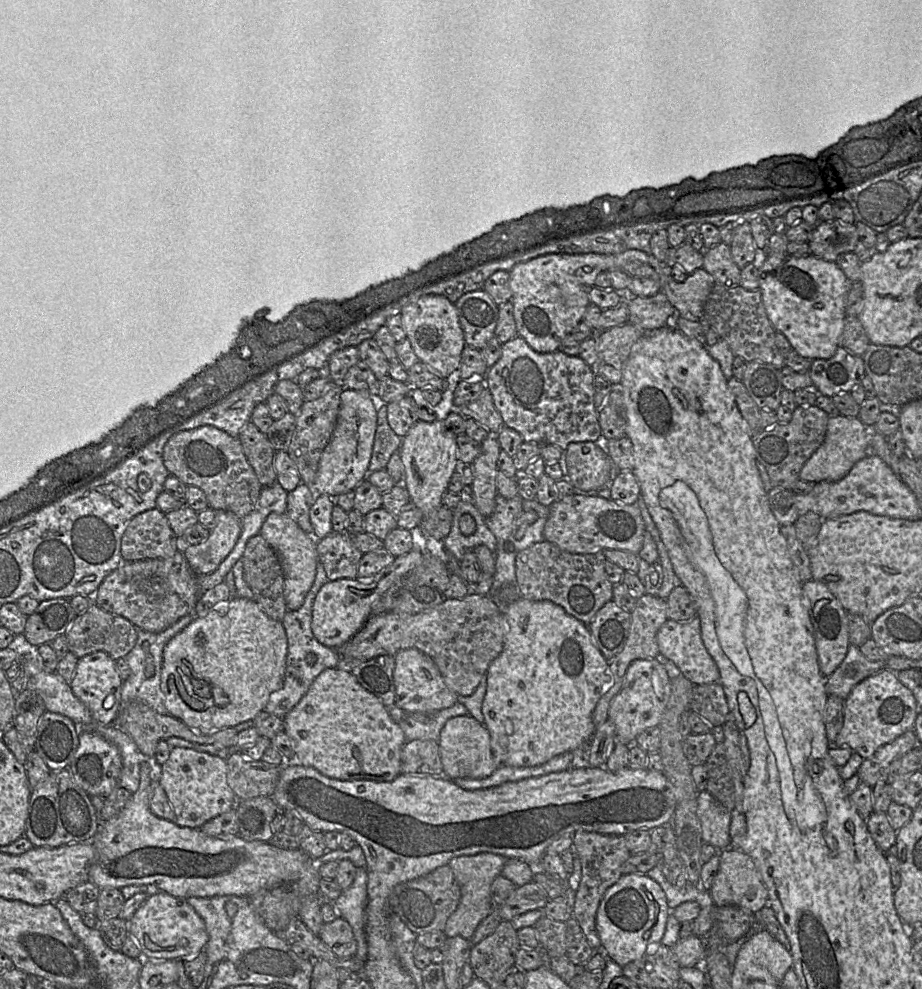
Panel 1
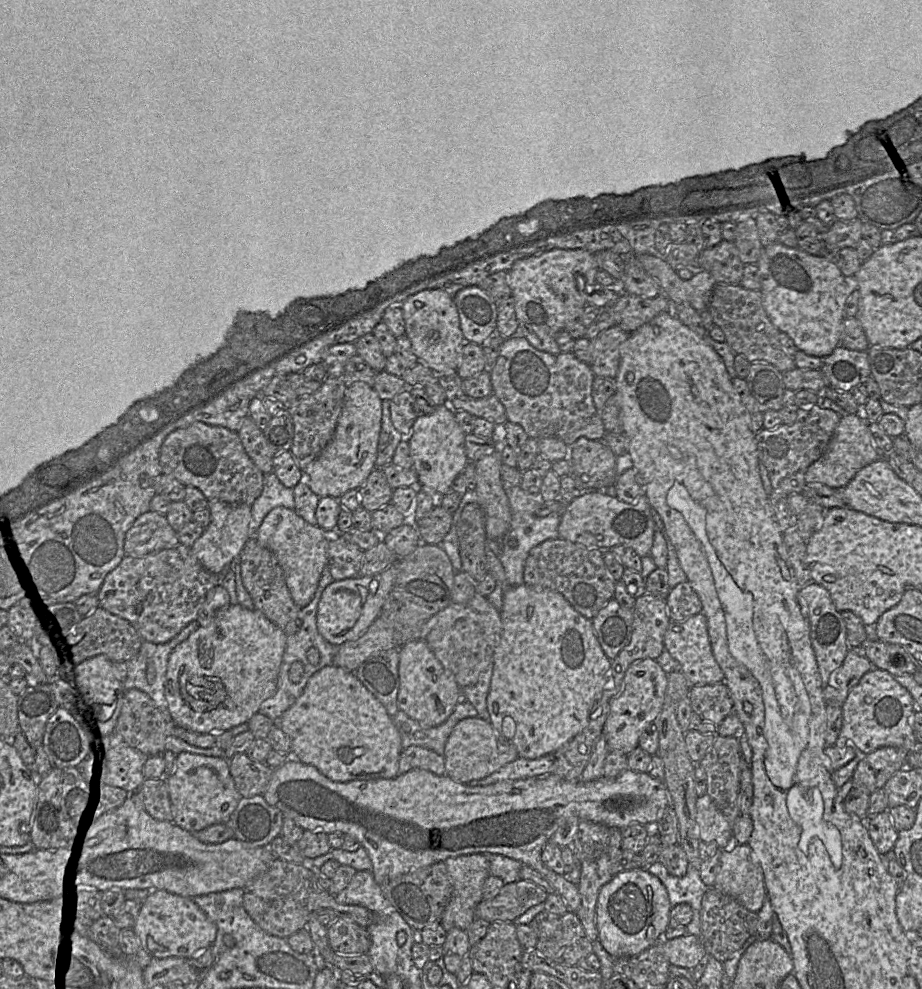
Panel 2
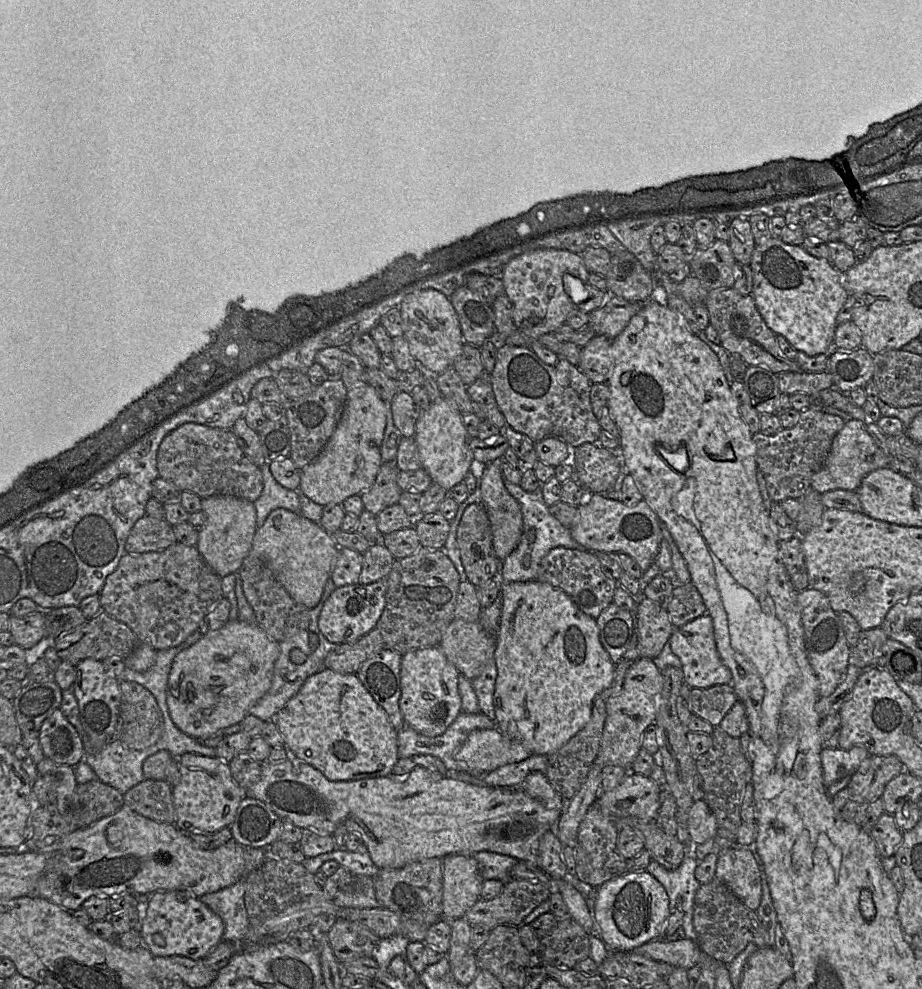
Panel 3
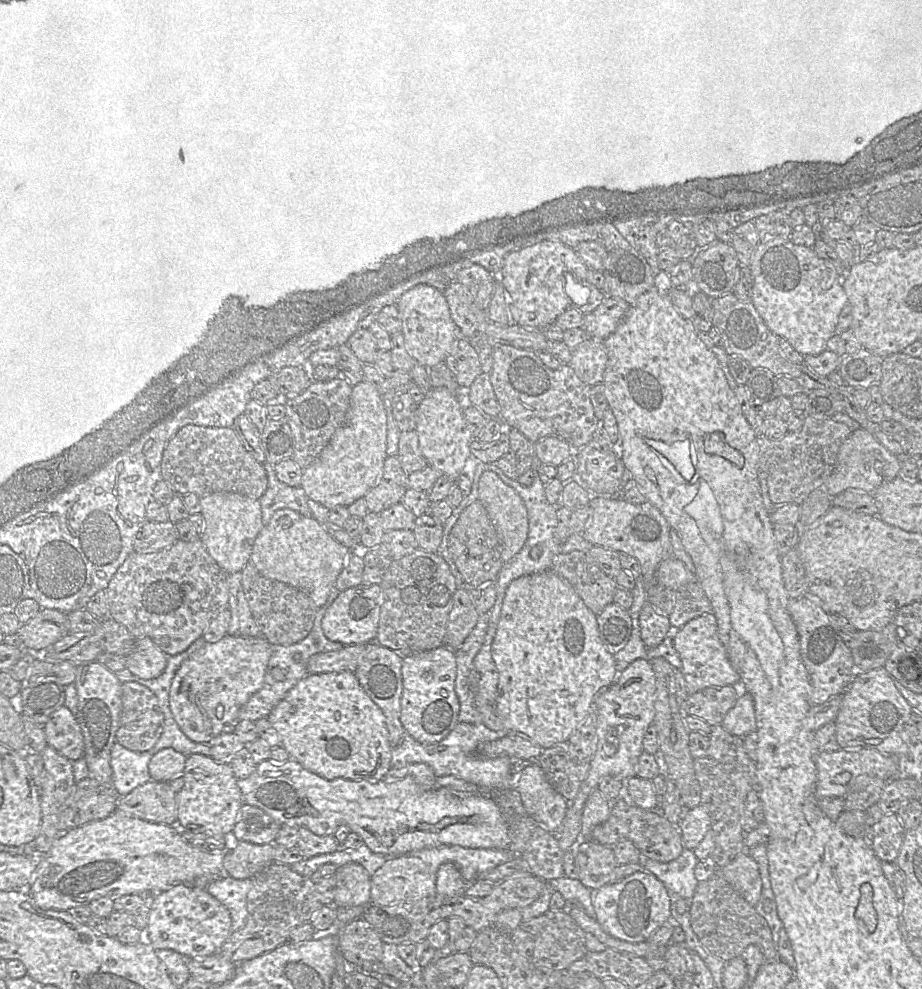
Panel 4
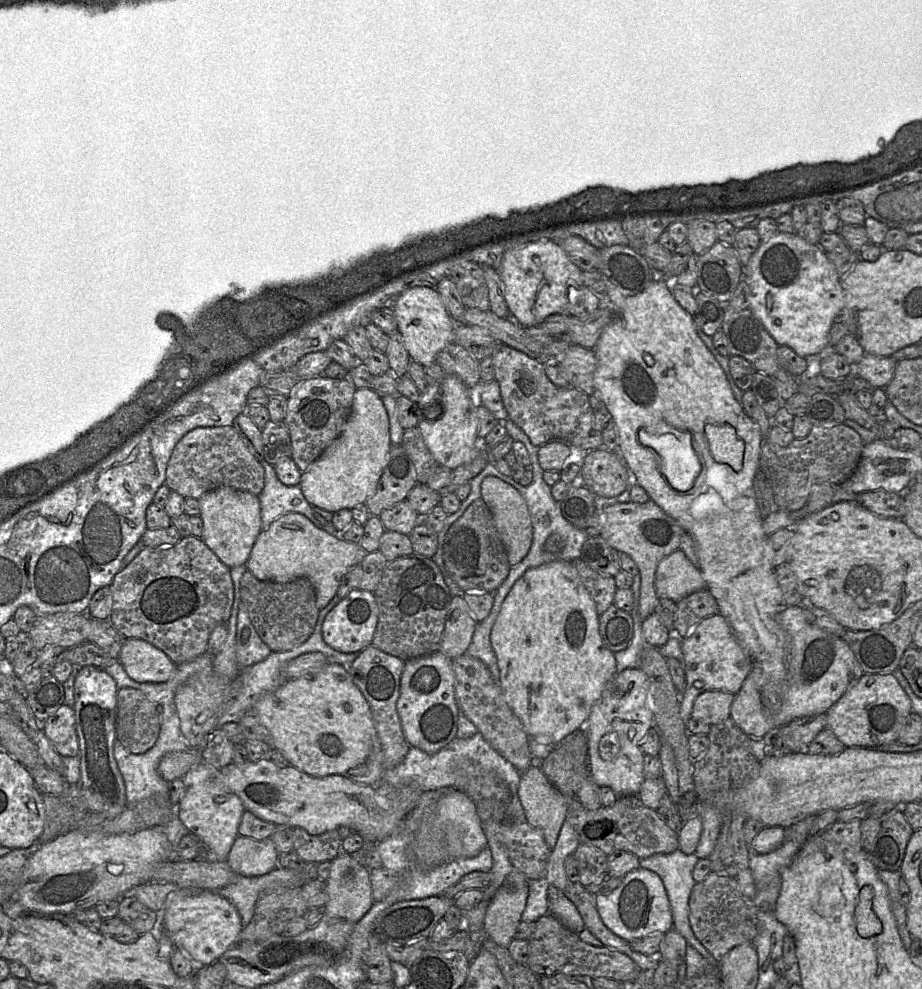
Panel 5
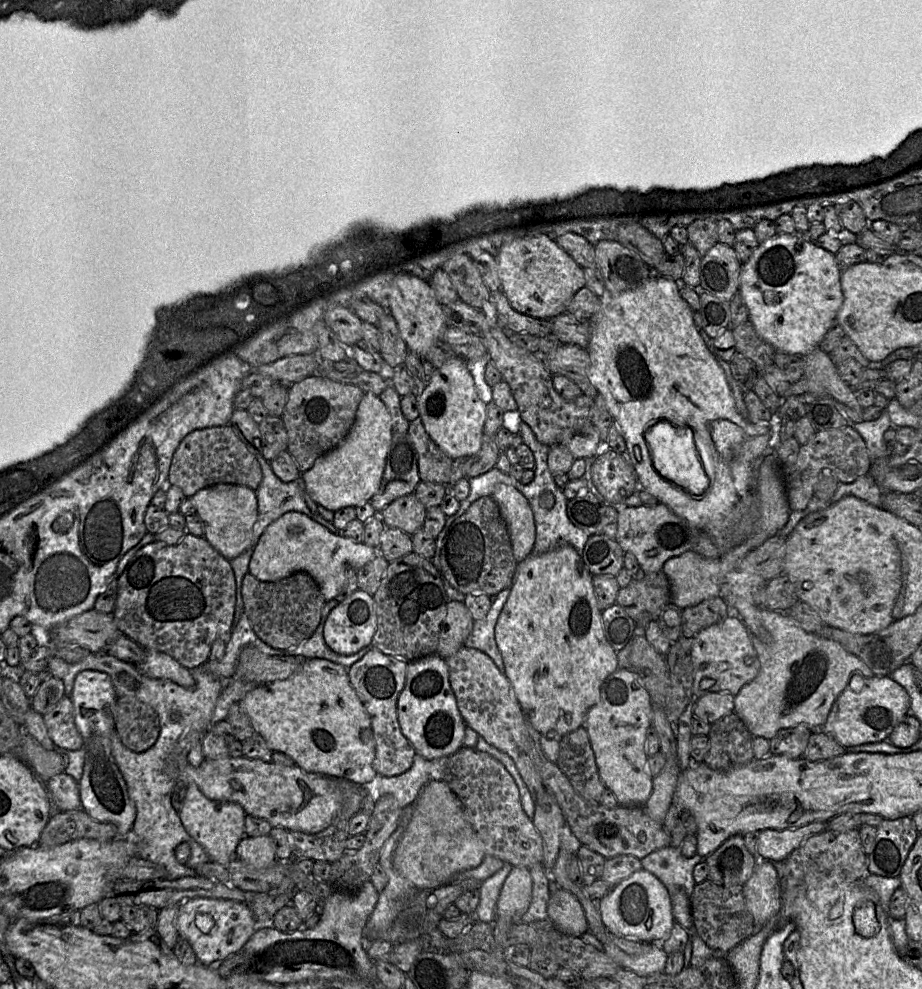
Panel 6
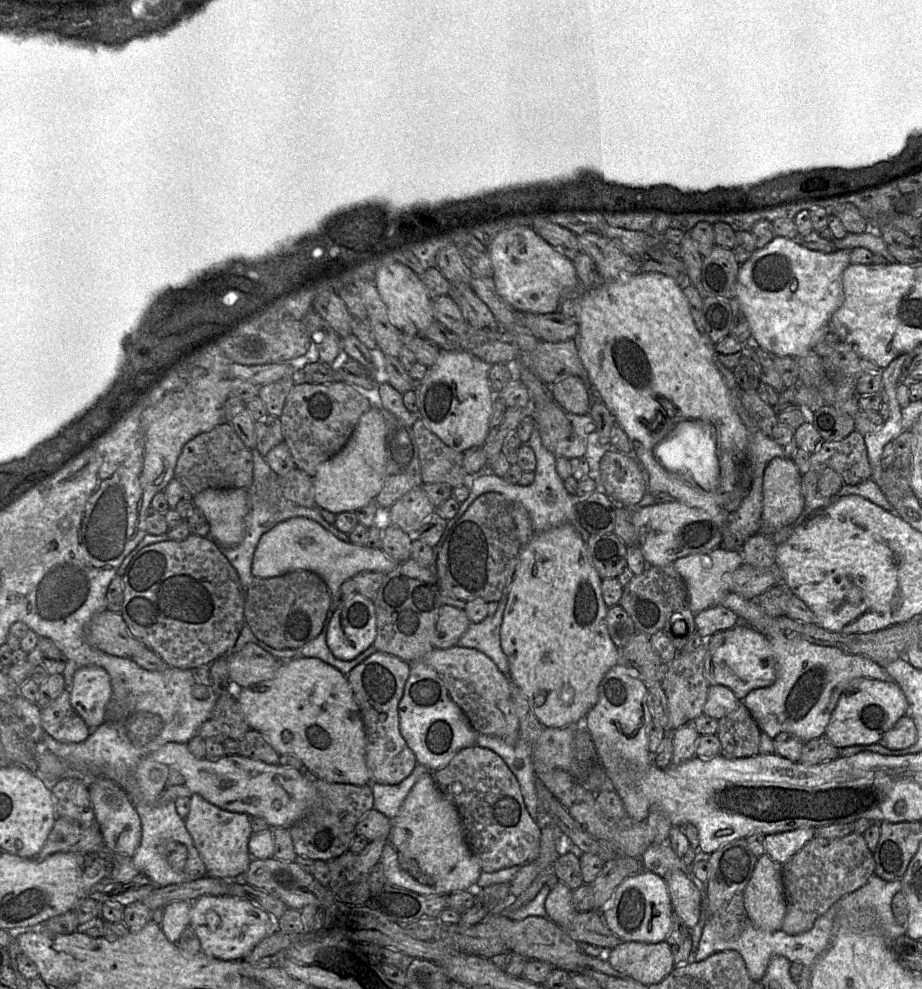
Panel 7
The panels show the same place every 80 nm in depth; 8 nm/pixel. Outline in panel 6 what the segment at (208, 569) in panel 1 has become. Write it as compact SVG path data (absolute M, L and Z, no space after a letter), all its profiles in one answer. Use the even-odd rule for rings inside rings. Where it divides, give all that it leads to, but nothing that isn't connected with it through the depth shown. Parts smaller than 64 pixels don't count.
M218 484L199 490L191 500L205 525L204 538L225 559L232 560L249 548L258 516L254 490L242 485Z

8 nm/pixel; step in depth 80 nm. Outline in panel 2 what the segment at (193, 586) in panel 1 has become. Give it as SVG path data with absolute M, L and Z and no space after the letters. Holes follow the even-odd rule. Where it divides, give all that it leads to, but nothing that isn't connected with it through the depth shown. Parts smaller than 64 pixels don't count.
M182 544L143 557L125 556L105 578L97 592L99 606L132 624L143 641L165 644L196 620L207 593L219 585L219 577L208 572Z

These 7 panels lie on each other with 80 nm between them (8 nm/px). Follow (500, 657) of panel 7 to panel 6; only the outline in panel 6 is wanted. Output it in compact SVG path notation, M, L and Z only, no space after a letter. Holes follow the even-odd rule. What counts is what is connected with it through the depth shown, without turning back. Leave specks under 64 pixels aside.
M510 587L503 589L493 597L490 610L483 619L474 621L472 631L464 642L465 647L477 649L488 655L503 674L504 663L495 641L494 630L509 593Z

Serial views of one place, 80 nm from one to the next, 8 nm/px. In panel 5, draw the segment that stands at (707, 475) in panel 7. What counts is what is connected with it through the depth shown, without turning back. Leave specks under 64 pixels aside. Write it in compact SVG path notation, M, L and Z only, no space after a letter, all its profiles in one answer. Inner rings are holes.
M678 429L661 434L638 432L640 442L656 452L660 470L669 484L679 492L689 492L701 473L699 456L692 446L692 434Z

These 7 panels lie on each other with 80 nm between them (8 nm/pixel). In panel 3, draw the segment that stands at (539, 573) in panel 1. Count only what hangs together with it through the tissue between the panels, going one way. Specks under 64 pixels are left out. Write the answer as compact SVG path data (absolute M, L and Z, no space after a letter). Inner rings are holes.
M565 547L553 548L541 560L536 580L563 590L582 612L594 619L613 602L618 586L618 580L605 574L595 553Z

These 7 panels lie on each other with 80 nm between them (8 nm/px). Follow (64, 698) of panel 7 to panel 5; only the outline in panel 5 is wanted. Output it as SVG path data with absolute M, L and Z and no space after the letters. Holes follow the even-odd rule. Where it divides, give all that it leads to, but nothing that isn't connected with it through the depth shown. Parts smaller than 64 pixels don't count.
M63 704L43 725L43 731L61 756L79 755L74 708Z

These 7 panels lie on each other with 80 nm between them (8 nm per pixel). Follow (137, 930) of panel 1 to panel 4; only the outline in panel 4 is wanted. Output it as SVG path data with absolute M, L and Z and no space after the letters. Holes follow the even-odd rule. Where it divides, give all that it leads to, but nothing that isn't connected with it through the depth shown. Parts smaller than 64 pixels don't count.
M195 888L168 889L155 897L147 912L148 940L157 950L167 950L195 959L205 959L217 955L223 943L234 933L232 916L228 910L207 891Z

